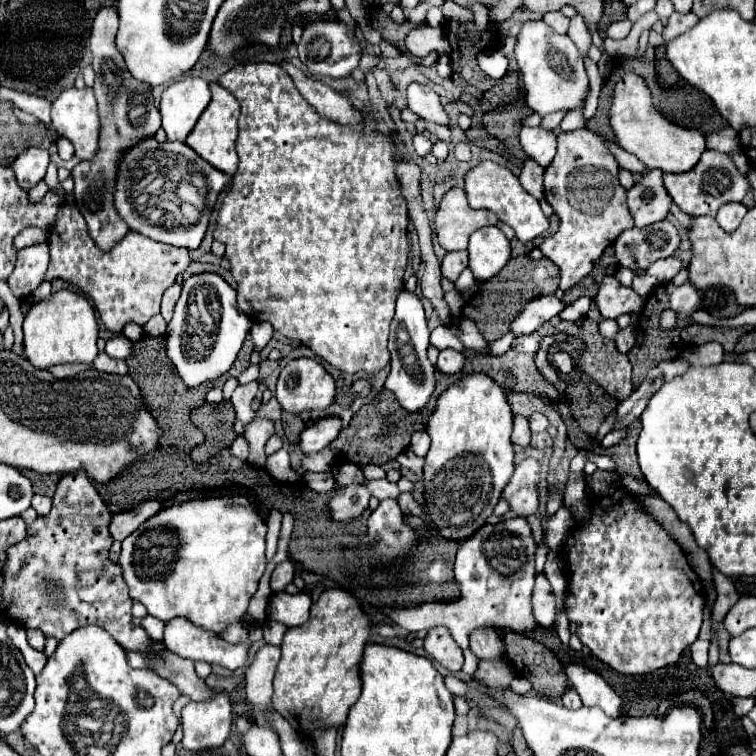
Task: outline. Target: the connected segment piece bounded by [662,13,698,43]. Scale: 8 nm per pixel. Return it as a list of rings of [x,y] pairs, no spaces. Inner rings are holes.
[[[674,13],[674,15],[670,15],[670,19],[668,19],[668,23],[666,23],[666,27],[664,27],[664,41],[666,43],[670,43],[674,37],[678,37],[678,35],[682,35],[682,33],[686,33],[690,27],[694,27],[698,23],[698,17],[694,15],[694,13],[686,13],[686,15],[682,15],[682,13]]]

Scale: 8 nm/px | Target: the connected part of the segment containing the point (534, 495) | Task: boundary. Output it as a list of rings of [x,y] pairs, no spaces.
[[[524,459],[516,465],[512,479],[502,491],[502,499],[510,503],[514,515],[530,515],[538,509],[538,473],[540,465],[534,459]]]

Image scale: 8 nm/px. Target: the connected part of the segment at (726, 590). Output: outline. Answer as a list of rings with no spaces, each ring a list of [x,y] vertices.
[[[714,569],[714,585],[716,585],[716,603],[714,603],[714,611],[712,611],[712,631],[716,631],[718,623],[726,617],[726,613],[730,611],[730,607],[738,601],[740,593],[736,589],[731,578],[718,573]]]

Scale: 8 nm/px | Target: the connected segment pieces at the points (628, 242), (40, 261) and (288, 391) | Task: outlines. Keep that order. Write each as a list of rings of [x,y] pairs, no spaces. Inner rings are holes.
[[[664,219],[650,227],[626,229],[614,243],[616,257],[630,269],[646,269],[658,259],[666,259],[676,253],[680,235],[676,227]]]
[[[36,243],[28,249],[18,251],[18,261],[8,277],[8,285],[18,299],[26,299],[42,283],[42,275],[50,263],[48,243]]]
[[[314,359],[290,361],[276,385],[276,399],[284,411],[304,413],[328,409],[334,401],[336,385],[332,375]]]

